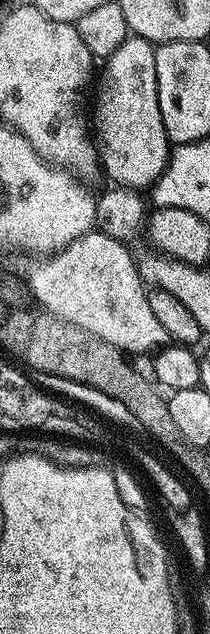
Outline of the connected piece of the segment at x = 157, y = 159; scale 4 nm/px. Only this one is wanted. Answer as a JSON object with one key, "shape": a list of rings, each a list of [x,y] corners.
{"shape":[[[129,35],[120,50],[110,55],[103,65],[104,74],[98,77],[100,90],[96,93],[96,114],[93,112],[90,117],[99,164],[104,164],[112,180],[109,182],[126,189],[147,190],[164,174],[170,160],[168,132],[162,123],[158,103],[156,45]]]}

